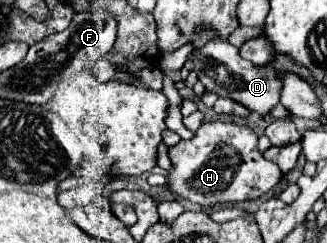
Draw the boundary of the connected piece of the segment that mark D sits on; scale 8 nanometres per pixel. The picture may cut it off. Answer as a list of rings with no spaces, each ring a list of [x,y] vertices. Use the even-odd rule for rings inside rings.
[[[214,36],[214,38],[206,40],[204,46],[194,46],[192,42],[190,42],[190,46],[192,46],[190,62],[192,62],[192,66],[194,66],[194,72],[198,74],[198,82],[200,82],[206,90],[210,90],[210,92],[214,92],[214,94],[218,94],[218,96],[230,98],[230,100],[234,100],[234,102],[238,102],[238,104],[242,104],[242,106],[246,106],[248,110],[258,112],[258,114],[270,114],[270,110],[280,102],[280,82],[278,82],[276,70],[274,70],[270,64],[268,64],[268,66],[254,66],[252,62],[242,60],[240,54],[238,54],[238,48],[232,46],[232,44],[230,44],[226,38],[222,38],[222,36]]]

